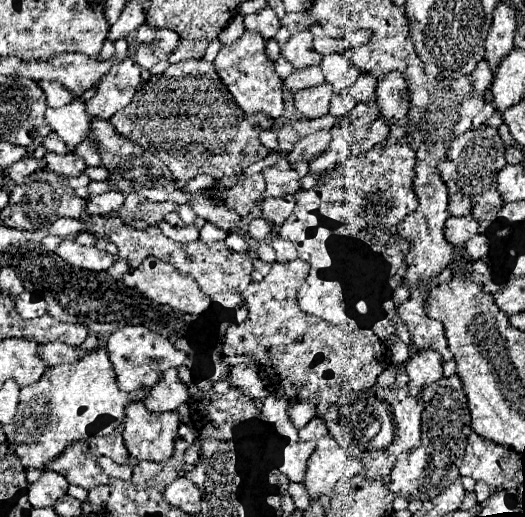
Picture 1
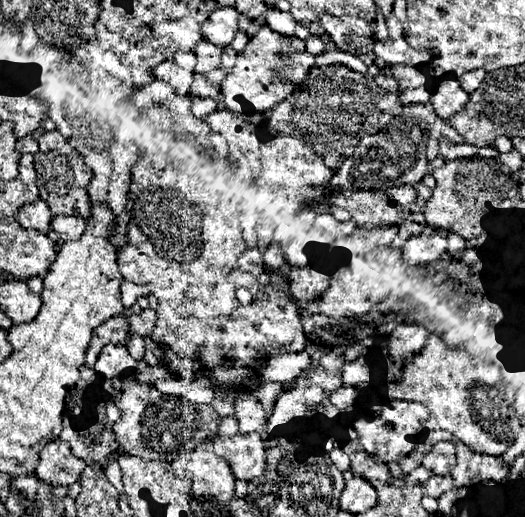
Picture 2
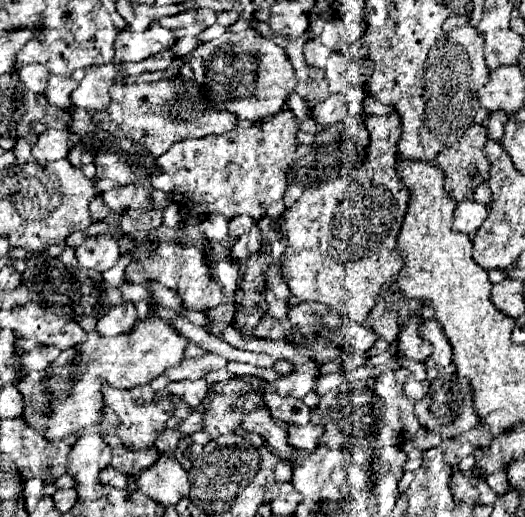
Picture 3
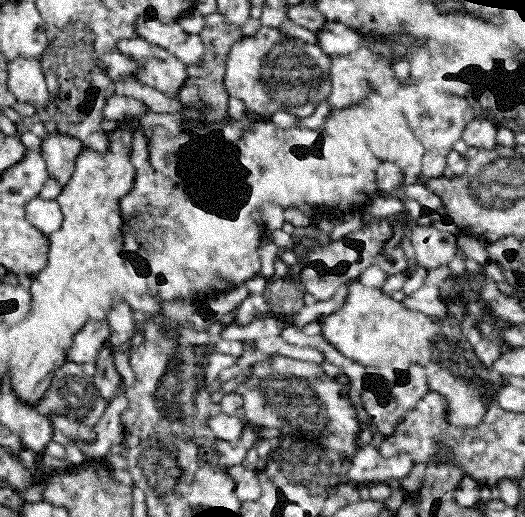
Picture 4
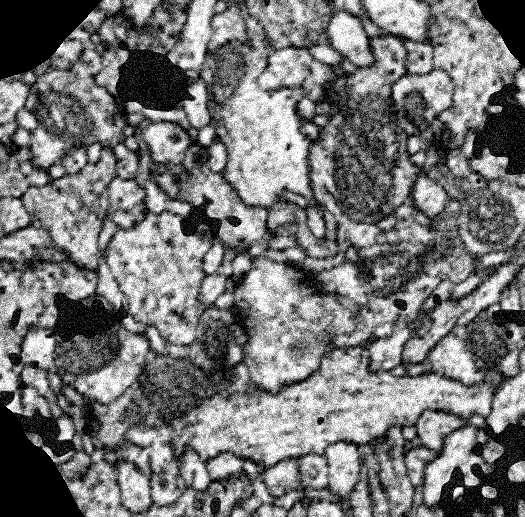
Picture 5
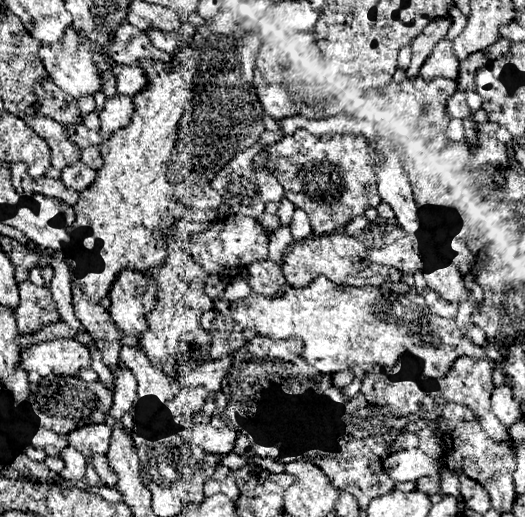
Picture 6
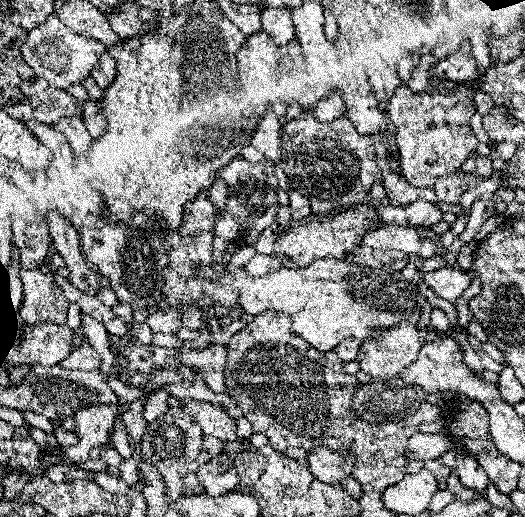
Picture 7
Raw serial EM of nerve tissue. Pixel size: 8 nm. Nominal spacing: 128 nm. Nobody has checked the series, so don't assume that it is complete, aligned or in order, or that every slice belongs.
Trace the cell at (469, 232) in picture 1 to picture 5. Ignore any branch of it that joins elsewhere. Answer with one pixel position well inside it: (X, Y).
(344, 465)

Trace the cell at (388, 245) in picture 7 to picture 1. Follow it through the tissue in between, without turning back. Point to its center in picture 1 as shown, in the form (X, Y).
(90, 258)

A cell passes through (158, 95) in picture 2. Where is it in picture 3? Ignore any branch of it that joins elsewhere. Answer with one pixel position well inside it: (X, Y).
(371, 106)

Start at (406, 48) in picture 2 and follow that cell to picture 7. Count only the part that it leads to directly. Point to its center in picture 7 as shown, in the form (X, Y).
(276, 23)

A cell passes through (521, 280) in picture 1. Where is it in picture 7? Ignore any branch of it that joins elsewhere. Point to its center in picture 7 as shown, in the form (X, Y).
(43, 302)

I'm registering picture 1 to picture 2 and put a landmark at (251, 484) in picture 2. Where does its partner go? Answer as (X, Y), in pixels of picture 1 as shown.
(281, 478)

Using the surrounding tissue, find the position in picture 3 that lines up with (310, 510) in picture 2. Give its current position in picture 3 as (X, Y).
(222, 504)

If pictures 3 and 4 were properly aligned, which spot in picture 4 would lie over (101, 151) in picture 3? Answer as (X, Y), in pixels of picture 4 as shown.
(431, 147)

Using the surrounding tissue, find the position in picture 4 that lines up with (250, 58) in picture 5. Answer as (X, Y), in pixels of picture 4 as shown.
(439, 364)

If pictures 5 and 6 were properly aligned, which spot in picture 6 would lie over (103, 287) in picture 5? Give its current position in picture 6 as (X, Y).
(345, 119)

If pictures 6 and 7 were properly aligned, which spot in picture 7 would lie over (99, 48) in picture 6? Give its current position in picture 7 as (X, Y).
(82, 45)

